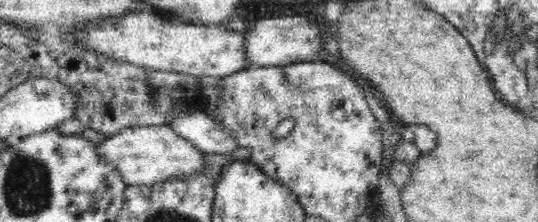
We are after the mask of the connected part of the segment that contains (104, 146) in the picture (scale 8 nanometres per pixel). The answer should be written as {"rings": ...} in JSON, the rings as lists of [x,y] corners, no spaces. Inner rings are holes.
{"rings":[[[165,124],[123,127],[113,135],[105,135],[102,141],[93,143],[93,148],[116,169],[127,186],[154,185],[172,177],[184,179],[207,170],[201,150]]]}

